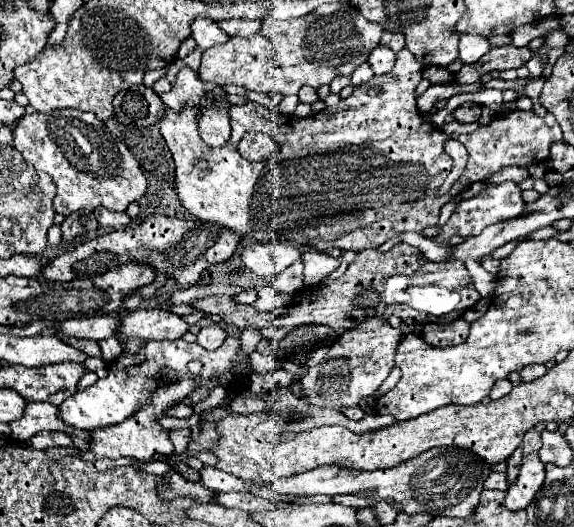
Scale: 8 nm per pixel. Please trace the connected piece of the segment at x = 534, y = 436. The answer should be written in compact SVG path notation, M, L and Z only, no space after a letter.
M541 423L541 425L535 425L525 437L523 437L523 457L525 455L529 455L529 453L535 453L535 451L539 451L539 447L541 447L541 431L545 429L545 423Z

